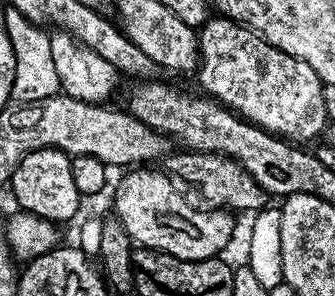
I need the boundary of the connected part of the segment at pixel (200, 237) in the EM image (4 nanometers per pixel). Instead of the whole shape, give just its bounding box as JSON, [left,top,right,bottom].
[113,167,235,260]

